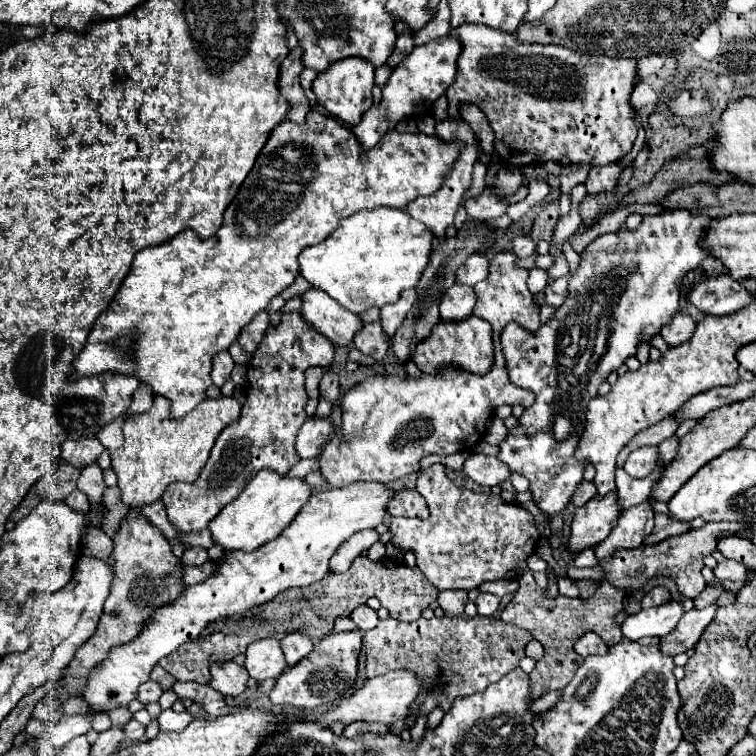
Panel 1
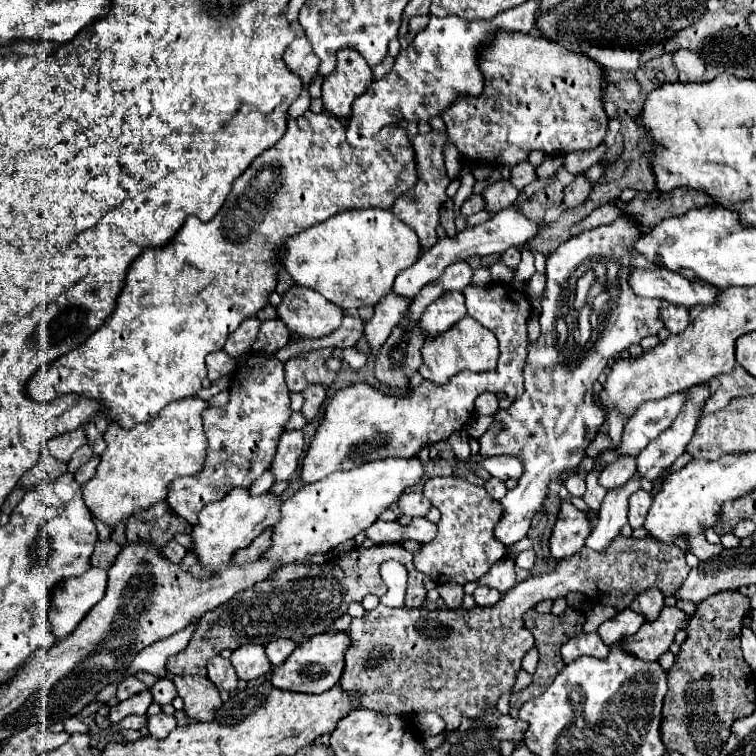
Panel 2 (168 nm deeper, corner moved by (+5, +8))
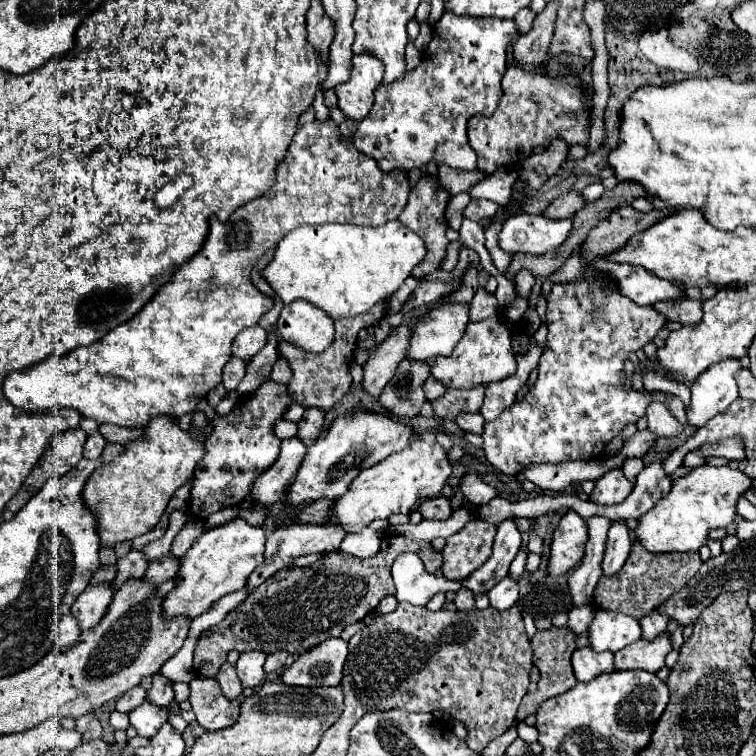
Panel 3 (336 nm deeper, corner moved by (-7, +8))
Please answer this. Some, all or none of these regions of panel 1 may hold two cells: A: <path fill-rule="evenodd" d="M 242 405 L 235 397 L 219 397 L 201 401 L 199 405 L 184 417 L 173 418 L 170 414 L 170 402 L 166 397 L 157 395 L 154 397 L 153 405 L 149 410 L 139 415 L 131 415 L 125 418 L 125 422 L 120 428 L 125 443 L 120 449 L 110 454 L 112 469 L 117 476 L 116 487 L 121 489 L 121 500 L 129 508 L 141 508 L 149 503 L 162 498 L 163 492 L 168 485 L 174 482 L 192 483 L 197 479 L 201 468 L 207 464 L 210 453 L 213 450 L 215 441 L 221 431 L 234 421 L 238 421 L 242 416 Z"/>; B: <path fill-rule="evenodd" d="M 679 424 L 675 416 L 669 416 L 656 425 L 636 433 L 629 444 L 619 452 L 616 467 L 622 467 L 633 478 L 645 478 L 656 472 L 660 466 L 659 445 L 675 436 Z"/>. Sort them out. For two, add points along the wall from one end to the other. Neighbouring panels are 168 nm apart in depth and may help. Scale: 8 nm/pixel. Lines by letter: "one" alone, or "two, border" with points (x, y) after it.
A: one
B: two, border (658, 446), (648, 444), (636, 448), (628, 455), (622, 468)

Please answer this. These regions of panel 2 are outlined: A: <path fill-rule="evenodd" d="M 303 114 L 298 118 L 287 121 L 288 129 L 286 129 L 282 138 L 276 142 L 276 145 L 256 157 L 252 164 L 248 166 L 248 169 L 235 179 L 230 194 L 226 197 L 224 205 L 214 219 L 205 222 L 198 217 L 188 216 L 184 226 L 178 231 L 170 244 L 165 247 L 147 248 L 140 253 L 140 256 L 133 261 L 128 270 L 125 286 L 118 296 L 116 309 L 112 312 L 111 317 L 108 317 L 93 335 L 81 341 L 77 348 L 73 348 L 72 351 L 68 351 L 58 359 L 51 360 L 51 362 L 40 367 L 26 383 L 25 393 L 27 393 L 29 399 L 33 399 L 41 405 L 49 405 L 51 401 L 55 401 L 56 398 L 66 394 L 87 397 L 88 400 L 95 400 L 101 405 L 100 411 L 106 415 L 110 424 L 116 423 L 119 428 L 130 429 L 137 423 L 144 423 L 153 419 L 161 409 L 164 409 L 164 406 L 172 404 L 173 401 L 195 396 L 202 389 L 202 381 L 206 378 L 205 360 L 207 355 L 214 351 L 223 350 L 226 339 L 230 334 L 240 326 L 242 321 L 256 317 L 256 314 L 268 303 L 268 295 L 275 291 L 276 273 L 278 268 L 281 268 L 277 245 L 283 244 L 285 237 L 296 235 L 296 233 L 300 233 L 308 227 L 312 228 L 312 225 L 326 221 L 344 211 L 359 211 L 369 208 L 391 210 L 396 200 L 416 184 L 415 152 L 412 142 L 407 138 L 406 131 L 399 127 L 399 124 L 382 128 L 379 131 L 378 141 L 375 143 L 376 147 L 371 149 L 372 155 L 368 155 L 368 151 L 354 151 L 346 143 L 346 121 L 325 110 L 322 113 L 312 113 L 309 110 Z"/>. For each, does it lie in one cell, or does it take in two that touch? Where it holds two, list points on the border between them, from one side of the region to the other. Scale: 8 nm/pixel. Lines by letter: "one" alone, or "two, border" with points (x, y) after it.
A: one

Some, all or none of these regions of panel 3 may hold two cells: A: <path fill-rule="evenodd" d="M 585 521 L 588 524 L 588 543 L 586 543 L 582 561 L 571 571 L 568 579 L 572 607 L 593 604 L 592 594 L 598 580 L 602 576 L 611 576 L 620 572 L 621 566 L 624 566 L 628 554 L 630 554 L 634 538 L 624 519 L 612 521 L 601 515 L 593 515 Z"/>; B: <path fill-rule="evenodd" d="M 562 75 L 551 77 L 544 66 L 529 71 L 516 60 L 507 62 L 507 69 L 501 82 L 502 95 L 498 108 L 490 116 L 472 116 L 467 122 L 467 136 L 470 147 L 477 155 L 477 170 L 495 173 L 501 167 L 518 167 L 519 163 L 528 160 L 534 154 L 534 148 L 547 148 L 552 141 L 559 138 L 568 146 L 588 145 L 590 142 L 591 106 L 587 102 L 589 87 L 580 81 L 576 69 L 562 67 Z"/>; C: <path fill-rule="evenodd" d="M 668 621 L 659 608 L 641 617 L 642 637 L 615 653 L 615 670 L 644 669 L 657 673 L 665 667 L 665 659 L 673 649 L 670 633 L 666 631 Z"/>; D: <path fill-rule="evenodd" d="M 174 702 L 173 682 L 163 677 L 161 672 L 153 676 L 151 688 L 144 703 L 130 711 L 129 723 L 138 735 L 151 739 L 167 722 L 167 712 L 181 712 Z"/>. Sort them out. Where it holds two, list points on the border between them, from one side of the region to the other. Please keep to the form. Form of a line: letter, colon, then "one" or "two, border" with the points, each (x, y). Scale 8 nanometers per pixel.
A: two, border (612, 521), (607, 530), (603, 556), (600, 560), (600, 569), (603, 575)
B: one
C: two, border (665, 631), (662, 631), (653, 639), (641, 638)
D: two, border (145, 701), (150, 701), (159, 706), (166, 706), (173, 702)

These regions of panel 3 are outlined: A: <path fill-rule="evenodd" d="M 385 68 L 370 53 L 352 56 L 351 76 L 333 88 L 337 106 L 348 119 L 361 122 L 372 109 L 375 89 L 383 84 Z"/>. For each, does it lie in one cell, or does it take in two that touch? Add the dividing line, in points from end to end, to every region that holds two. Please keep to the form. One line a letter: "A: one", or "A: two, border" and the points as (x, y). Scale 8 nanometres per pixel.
A: one

